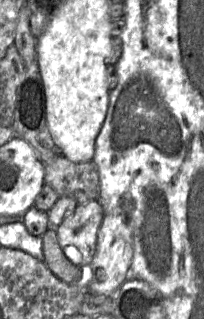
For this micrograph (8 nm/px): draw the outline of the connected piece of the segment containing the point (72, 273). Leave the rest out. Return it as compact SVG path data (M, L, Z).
M49 228L42 236L44 263L62 281L77 284L82 278L81 266L74 265L64 254L56 233Z

